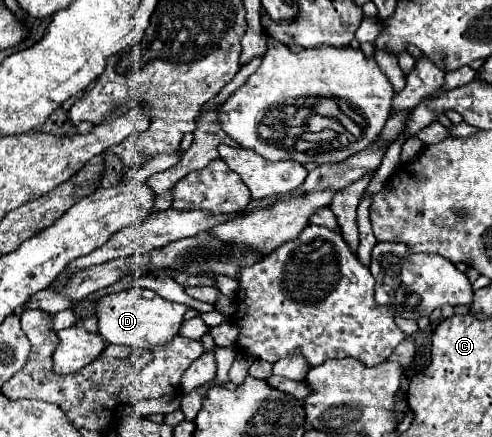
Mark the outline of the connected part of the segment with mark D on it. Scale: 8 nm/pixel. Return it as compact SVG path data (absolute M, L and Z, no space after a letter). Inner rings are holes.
M126 289L120 293L104 295L98 307L100 335L112 345L126 345L138 349L164 347L178 335L186 309L186 305L162 299L150 289Z

